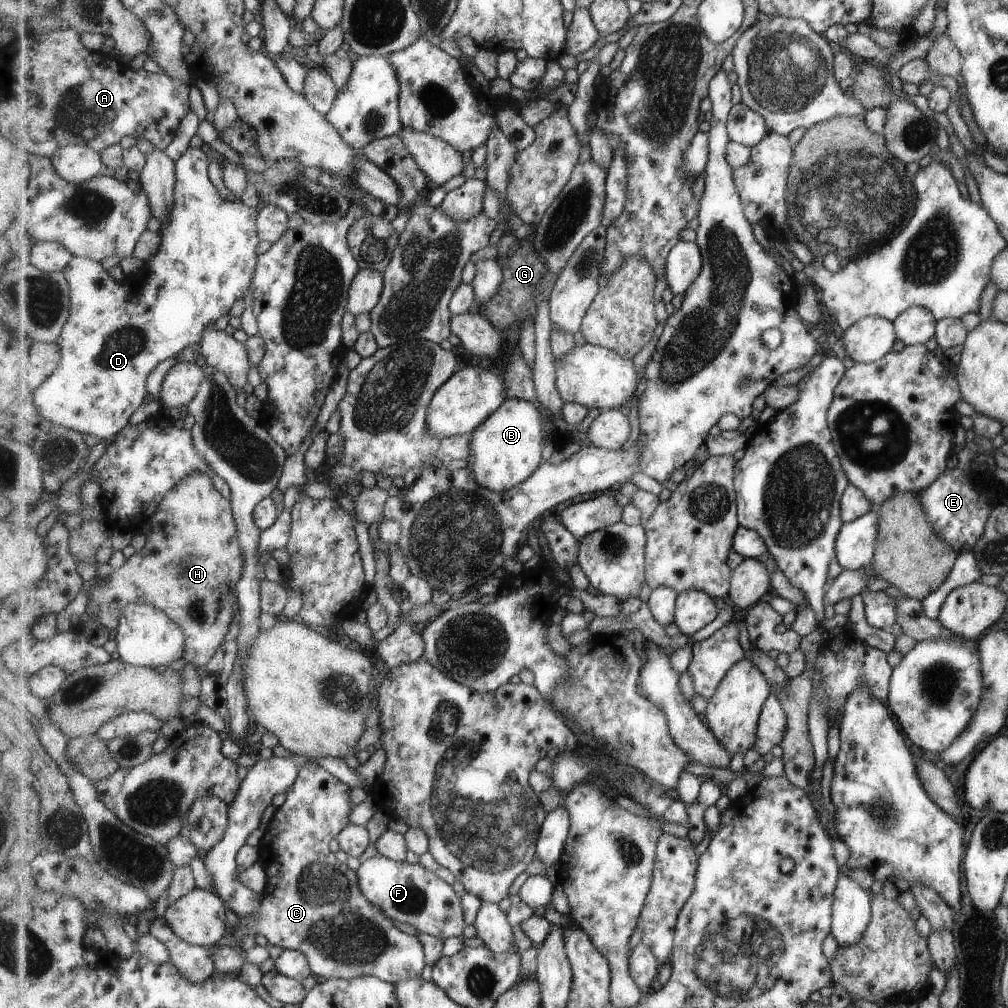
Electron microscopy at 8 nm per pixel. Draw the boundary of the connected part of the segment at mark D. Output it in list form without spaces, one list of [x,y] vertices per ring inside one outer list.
[[[192,147],[177,161],[175,204],[173,204],[173,210],[167,216],[167,224],[162,222],[162,231],[159,232],[163,241],[155,256],[145,263],[143,268],[136,274],[127,274],[122,280],[115,280],[108,270],[103,268],[103,264],[99,260],[81,256],[75,257],[68,268],[65,268],[65,276],[68,277],[71,290],[72,312],[68,324],[65,324],[64,331],[56,343],[60,346],[61,363],[57,366],[56,372],[53,372],[53,375],[49,376],[49,379],[45,380],[45,383],[41,384],[40,388],[37,388],[32,398],[33,404],[37,406],[37,412],[39,412],[41,418],[45,418],[45,420],[49,420],[49,422],[53,422],[57,426],[65,426],[65,428],[78,431],[83,435],[91,435],[99,441],[121,433],[129,425],[129,418],[133,416],[133,412],[141,408],[145,396],[149,394],[145,384],[147,384],[149,374],[157,368],[157,364],[161,364],[163,360],[167,360],[169,357],[181,354],[185,348],[191,345],[200,345],[203,336],[205,336],[206,328],[217,322],[221,316],[227,316],[237,299],[243,299],[243,296],[247,294],[247,290],[250,289],[253,278],[256,275],[257,264],[260,259],[259,254],[257,254],[257,246],[259,246],[260,242],[257,229],[258,211],[252,204],[247,205],[239,198],[236,200],[223,200],[221,198],[219,190],[213,186],[213,182],[209,178],[210,162],[209,156],[201,148]]]

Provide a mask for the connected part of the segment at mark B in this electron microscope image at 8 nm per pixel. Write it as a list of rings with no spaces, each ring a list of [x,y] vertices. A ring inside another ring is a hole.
[[[507,399],[503,406],[471,433],[468,469],[479,486],[505,492],[525,482],[541,467],[544,463],[544,443],[544,417],[541,416],[541,410],[533,402]]]

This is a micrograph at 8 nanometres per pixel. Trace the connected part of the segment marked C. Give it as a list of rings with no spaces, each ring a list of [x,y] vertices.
[[[308,760],[301,766],[297,781],[287,790],[285,802],[276,810],[277,815],[269,830],[265,831],[259,847],[260,861],[266,873],[261,908],[249,918],[239,917],[237,930],[227,932],[217,942],[217,946],[240,949],[239,942],[245,936],[263,936],[272,946],[303,952],[309,960],[312,975],[319,980],[352,980],[361,976],[375,976],[397,985],[405,980],[421,978],[421,972],[425,968],[423,944],[415,936],[405,934],[397,926],[393,926],[393,920],[377,904],[365,897],[360,890],[357,872],[339,862],[329,846],[331,840],[337,839],[351,824],[351,810],[357,804],[351,803],[349,792],[351,787],[337,780],[315,760]]]

